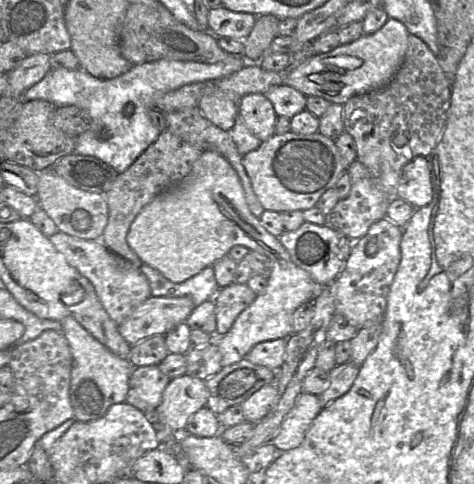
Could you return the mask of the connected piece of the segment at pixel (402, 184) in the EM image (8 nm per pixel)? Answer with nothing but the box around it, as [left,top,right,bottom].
[397,156,432,208]

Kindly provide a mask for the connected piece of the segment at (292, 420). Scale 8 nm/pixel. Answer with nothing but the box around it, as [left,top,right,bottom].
[271,393,322,452]

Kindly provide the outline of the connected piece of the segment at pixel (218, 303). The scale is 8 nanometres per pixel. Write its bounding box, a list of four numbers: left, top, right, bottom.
[213,283,256,336]

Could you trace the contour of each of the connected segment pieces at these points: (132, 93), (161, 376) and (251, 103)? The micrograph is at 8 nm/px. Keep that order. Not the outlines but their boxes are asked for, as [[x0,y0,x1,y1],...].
[[21,54,246,174],[126,365,170,415],[239,93,278,141]]

